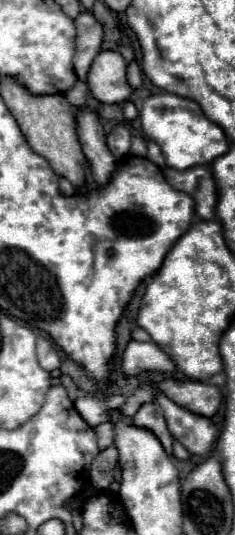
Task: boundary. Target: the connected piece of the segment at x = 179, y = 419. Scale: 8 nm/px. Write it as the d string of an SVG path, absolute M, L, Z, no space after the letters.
M158 395L156 403L160 405L160 409L164 411L168 429L172 431L172 435L196 457L204 457L210 453L210 449L216 443L218 437L218 429L216 425L210 421L210 417L204 415L196 415L190 413L186 409L182 409L180 405L172 403L166 395Z

